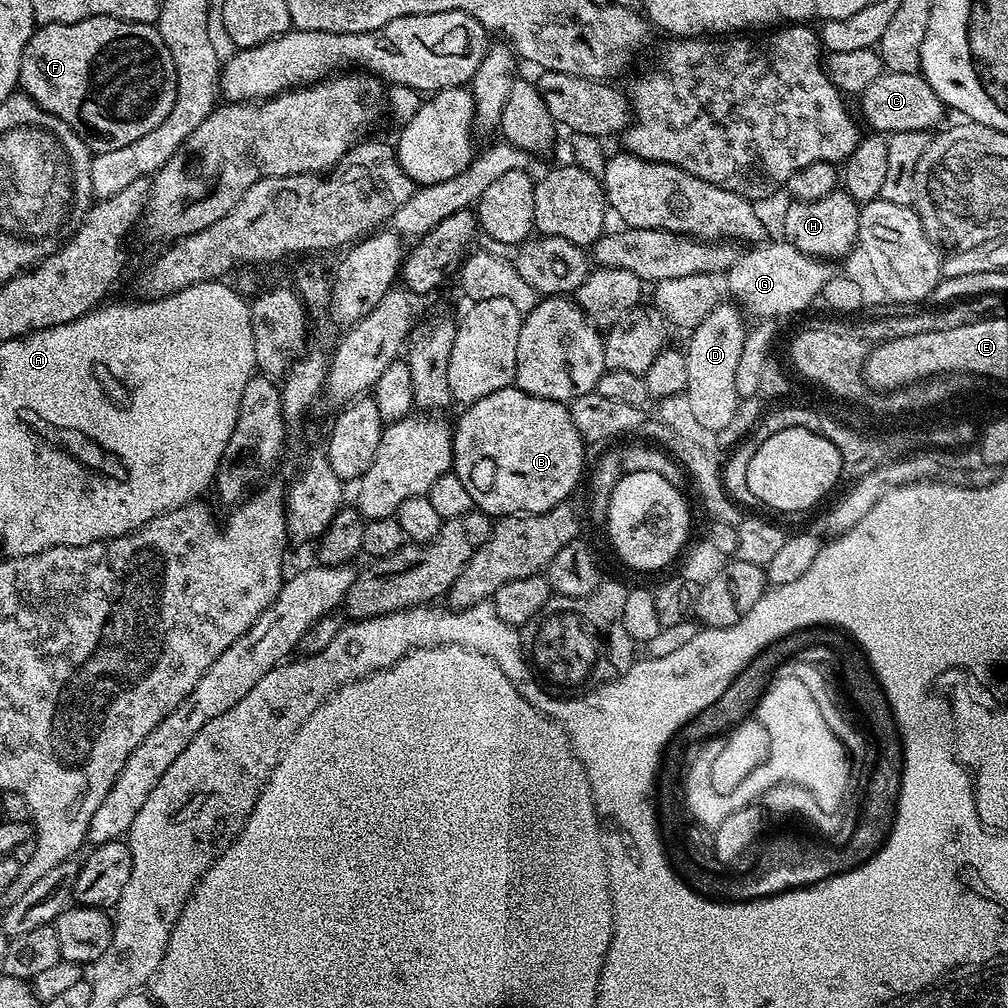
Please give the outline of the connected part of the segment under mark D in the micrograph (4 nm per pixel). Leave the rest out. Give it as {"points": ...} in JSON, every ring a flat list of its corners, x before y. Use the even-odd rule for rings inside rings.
{"points":[[717,303,710,314,702,318,697,328,691,329,689,336,692,337,686,347,686,394,690,398,690,407,694,409,698,423,714,433,728,425,740,404,741,398,735,389,734,378,737,377,738,358,741,357,742,346,750,329,748,324,744,325,745,313,735,303,724,303]]}

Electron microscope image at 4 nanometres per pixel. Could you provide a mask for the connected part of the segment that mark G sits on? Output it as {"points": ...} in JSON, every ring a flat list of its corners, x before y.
{"points":[[787,242,780,244,761,243,753,252,737,255,734,266,728,269,726,279,728,288,732,291,731,299,745,313,753,312,756,318,779,318,778,316,792,316,795,312,804,312,812,299,819,297,827,282,834,275,833,265,814,256,807,256,802,250]]}

